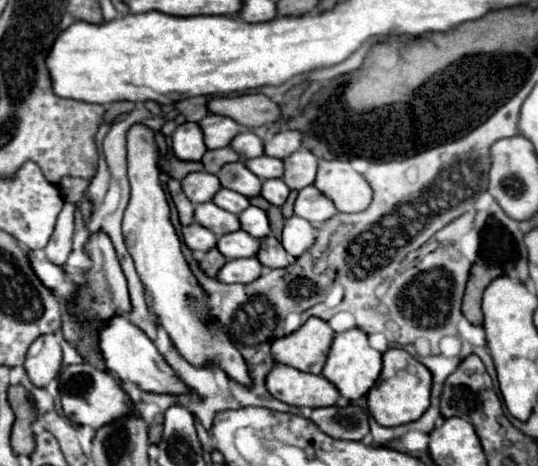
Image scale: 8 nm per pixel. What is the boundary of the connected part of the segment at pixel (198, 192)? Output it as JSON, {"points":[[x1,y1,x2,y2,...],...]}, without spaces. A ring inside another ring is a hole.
{"points":[[197,171,197,173,189,173,183,181,183,193,189,197,189,201,197,203,205,203,211,201,213,195,221,189,221,183,217,179,217,175,207,173,207,171]]}

